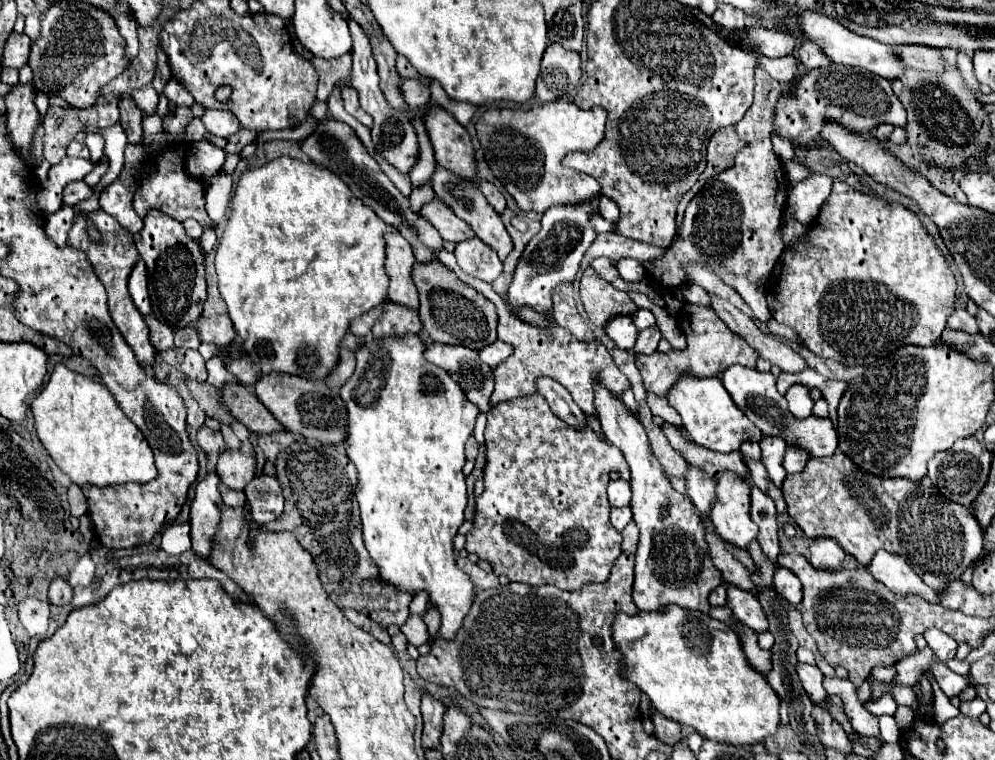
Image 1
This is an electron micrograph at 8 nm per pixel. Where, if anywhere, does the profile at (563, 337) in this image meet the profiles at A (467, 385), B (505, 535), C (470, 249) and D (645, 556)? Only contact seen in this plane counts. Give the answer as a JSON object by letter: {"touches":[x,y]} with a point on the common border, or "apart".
{"A":{"touches":[493,388]},"B":{"touches":[514,398]},"C":{"touches":[466,272]},"D":{"touches":[606,390]}}

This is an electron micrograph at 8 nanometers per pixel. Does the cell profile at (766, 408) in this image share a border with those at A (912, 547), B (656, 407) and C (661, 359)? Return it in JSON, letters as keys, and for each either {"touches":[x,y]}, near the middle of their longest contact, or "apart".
{"A":{"touches":[825,457]},"B":"apart","C":{"touches":[736,364]}}

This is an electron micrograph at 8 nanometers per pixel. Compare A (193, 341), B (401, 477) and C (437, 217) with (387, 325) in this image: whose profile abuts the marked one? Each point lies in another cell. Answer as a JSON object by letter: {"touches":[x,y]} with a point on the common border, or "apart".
{"A":"apart","B":{"touches":[395,337]},"C":"apart"}

